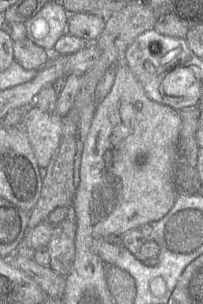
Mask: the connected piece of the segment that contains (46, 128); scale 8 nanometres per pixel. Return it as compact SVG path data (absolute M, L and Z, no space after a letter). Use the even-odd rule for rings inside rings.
M36 104L26 108L20 126L26 132L41 168L47 168L59 147L63 131L62 118L56 113L42 111Z

